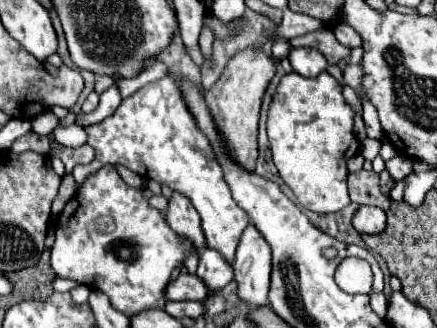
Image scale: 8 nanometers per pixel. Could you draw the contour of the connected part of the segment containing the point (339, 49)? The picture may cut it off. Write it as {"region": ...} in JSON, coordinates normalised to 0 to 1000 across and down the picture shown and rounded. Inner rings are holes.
{"region":[[[737,88],[737,95],[723,95],[723,101],[700,101],[696,113],[673,113],[664,125],[664,137],[668,143],[719,143],[719,149],[728,149],[746,174],[751,198],[769,198],[773,186],[783,186],[801,168],[801,149],[778,137],[755,88]]]}

